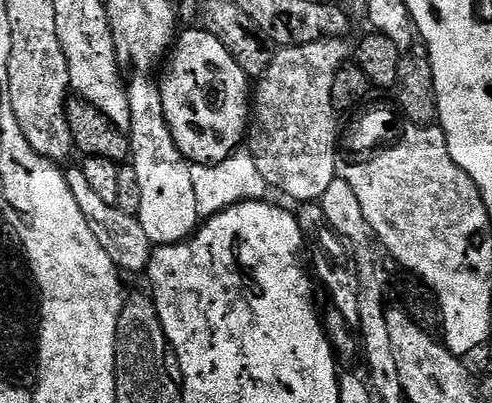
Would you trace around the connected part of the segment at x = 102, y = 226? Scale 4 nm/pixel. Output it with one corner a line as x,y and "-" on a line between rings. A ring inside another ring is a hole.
74,164
70,170
64,171
67,184
75,196
75,204
79,204
79,212
83,212
83,220
87,220
87,228
99,240
99,248
111,256
111,260
117,266
118,271
126,275
137,274
148,271
149,257
154,252
154,243
150,242
147,232
143,232
143,224
132,213
121,210
120,205
112,206
107,204
107,200
102,198
91,189
91,184
87,181
87,176
83,176
80,165
-
126,270
126,271
125,271

